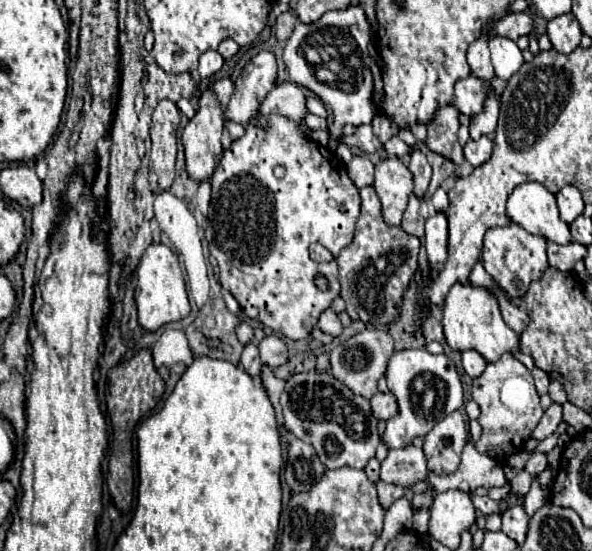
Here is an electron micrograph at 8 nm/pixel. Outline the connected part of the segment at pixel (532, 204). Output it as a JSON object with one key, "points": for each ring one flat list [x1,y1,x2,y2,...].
{"points":[[539,183,519,185,507,201,507,215,513,223,521,225,533,235,541,235,547,241,569,245,573,241,569,225,561,221,555,195]]}

